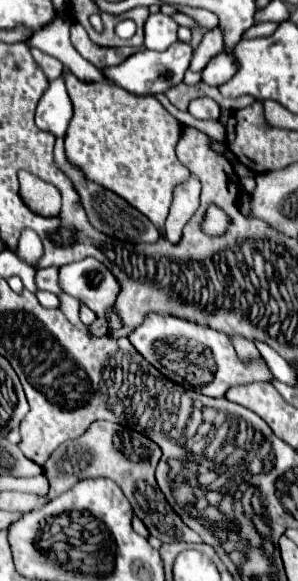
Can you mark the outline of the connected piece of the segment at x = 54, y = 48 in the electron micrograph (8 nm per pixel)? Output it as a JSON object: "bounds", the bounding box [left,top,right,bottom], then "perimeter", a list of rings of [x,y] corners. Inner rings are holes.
{"bounds":[26,17,104,81],"perimeter":[[[60,17],[54,19],[44,29],[36,31],[26,41],[26,45],[36,47],[36,49],[60,59],[64,63],[64,67],[70,69],[82,81],[104,81],[104,75],[90,61],[80,57],[80,53],[76,53],[76,49],[70,43],[70,23]]]}

